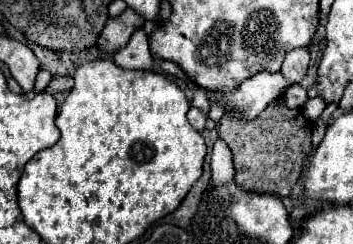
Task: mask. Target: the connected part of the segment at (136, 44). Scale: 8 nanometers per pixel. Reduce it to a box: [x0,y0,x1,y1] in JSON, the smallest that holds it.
[115,29,185,77]

